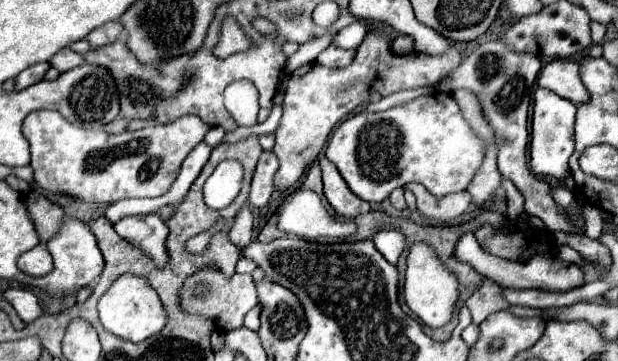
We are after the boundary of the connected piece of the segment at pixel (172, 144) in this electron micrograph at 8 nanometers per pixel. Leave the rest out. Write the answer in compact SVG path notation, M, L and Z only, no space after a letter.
M36 111L24 121L24 137L30 143L34 181L48 191L66 193L90 203L116 203L122 197L158 197L164 195L178 175L184 157L204 139L208 127L194 115L186 115L168 125L150 125L138 131L108 135L100 129L78 129L68 123L58 111Z

